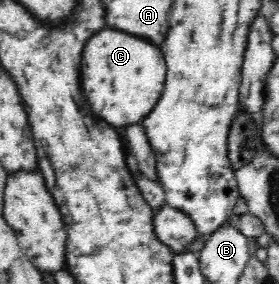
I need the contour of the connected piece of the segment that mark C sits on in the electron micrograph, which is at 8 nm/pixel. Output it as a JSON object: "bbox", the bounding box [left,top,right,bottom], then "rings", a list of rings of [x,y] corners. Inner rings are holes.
{"bbox":[81,30,165,126],"rings":[[[101,30],[87,40],[81,58],[81,86],[93,114],[113,126],[141,120],[155,106],[165,80],[165,64],[160,48],[125,32]]]}

